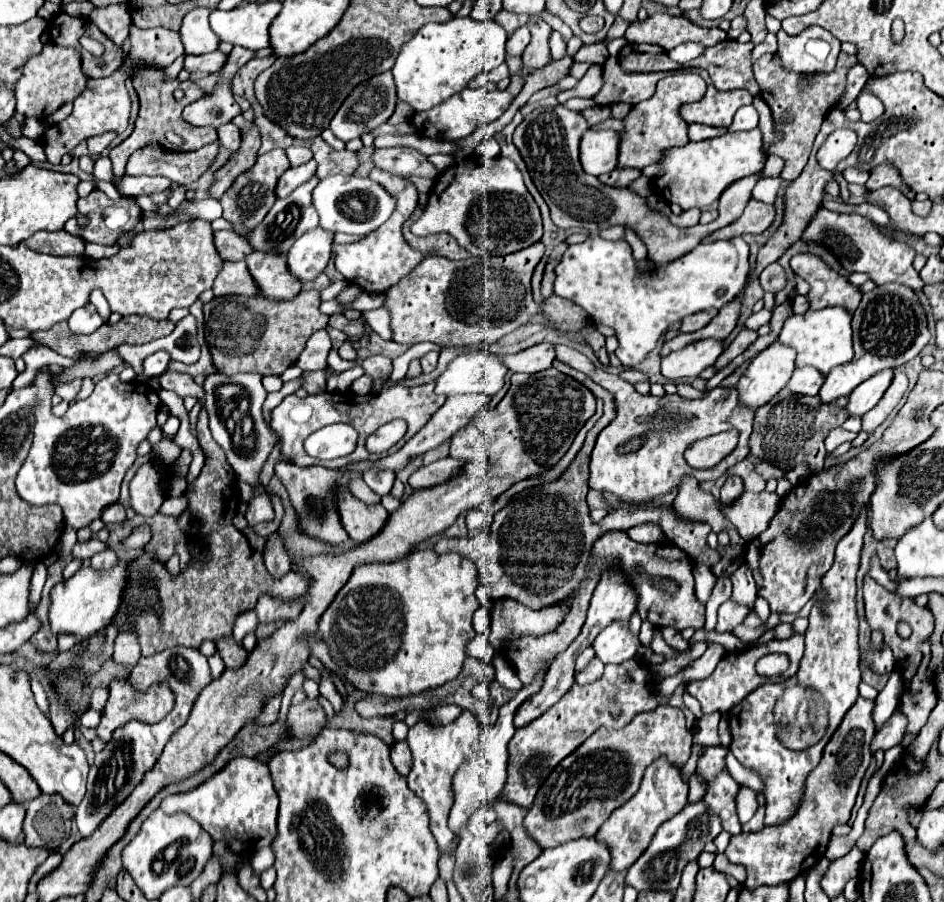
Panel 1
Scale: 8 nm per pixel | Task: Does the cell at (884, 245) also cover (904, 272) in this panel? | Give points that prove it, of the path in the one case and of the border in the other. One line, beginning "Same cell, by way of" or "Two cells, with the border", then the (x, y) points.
Same cell, by way of (897, 259)

